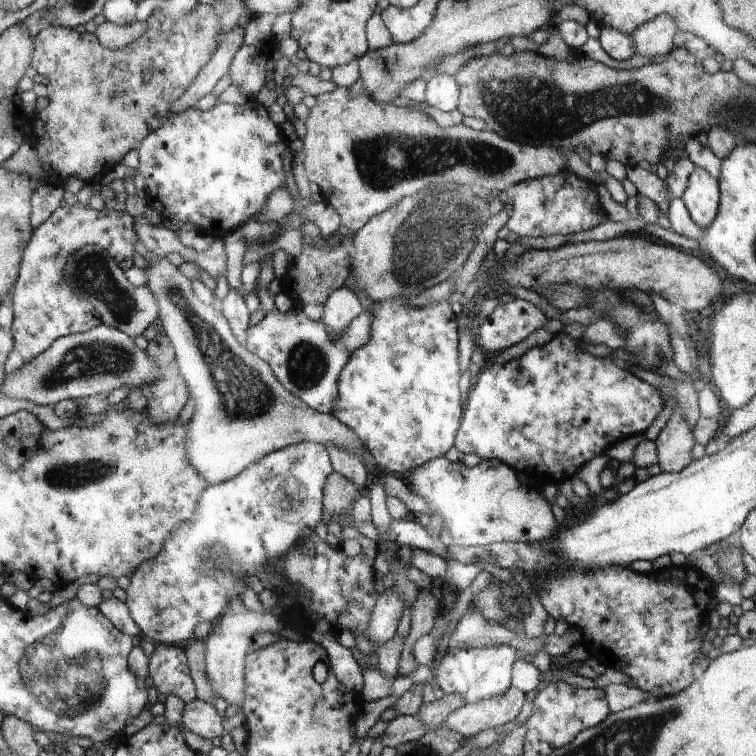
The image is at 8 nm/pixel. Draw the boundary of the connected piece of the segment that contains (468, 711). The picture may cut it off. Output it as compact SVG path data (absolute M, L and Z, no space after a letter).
M509 687L504 695L454 710L447 717L444 727L463 738L490 728L498 729L513 722L524 703L525 695L515 687Z

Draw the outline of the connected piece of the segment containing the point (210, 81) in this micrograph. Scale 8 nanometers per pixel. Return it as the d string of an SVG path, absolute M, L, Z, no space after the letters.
M238 26L231 32L223 33L222 42L212 60L202 70L198 71L198 76L188 92L172 104L171 113L193 107L200 98L214 90L223 76L228 75L232 60L243 44L243 32L244 30Z

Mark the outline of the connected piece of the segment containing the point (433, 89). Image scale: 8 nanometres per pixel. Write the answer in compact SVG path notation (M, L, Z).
M436 72L426 81L426 105L443 112L453 112L458 108L460 88L455 76Z

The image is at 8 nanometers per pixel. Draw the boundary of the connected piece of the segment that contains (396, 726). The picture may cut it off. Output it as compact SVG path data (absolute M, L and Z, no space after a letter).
M398 715L388 724L383 733L382 743L386 747L398 747L421 738L430 728L426 727L416 715Z

